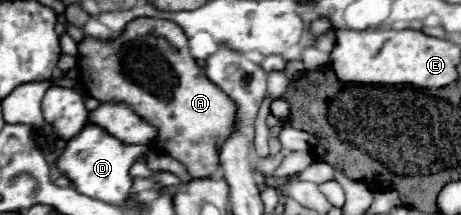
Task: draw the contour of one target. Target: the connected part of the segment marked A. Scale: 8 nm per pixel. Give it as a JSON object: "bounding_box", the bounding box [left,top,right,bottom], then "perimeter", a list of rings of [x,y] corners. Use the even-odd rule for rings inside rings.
{"bounding_box":[77,18,237,178],"perimeter":[[[135,18],[117,38],[95,40],[85,36],[77,46],[77,82],[83,82],[81,86],[89,96],[99,102],[123,102],[131,106],[141,118],[159,128],[159,138],[153,142],[153,148],[183,162],[195,178],[207,176],[219,168],[219,148],[233,132],[233,114],[237,106],[233,106],[233,100],[221,88],[205,78],[205,72],[189,54],[187,36],[175,22],[161,18]]]}

